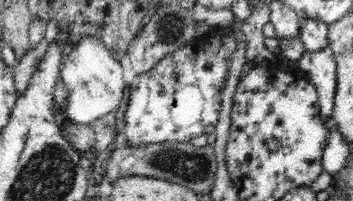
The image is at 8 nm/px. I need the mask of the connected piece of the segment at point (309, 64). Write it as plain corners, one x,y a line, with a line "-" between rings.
330,46
325,50
306,52
298,60
301,76
314,85
319,95
321,116
328,121
334,115
335,93
337,86
337,63

